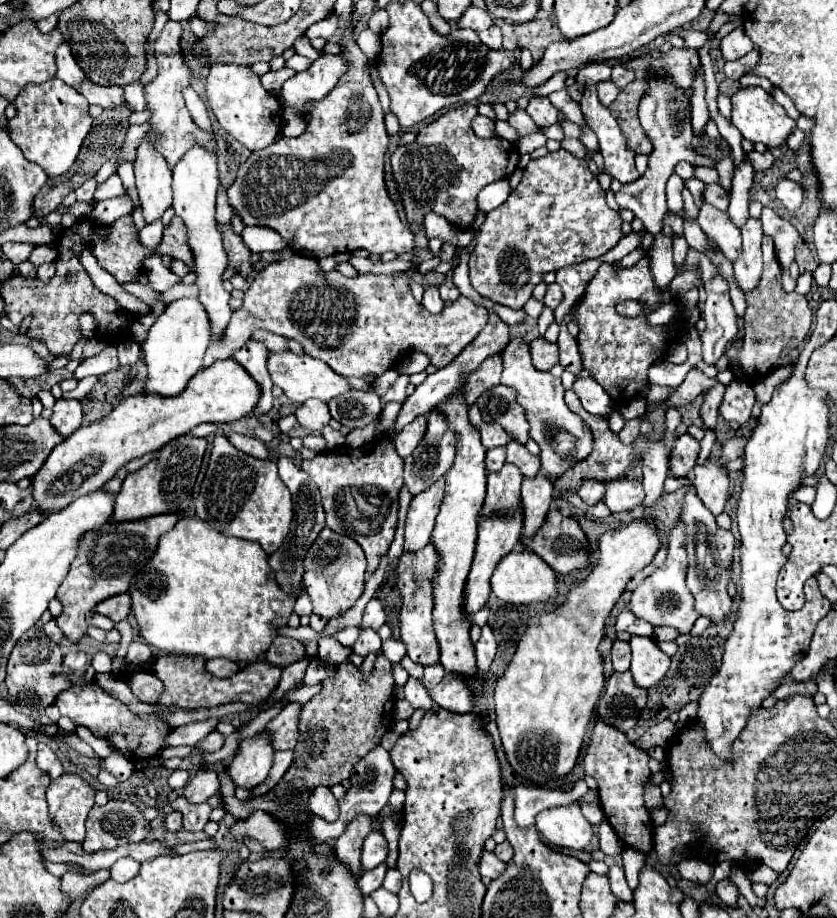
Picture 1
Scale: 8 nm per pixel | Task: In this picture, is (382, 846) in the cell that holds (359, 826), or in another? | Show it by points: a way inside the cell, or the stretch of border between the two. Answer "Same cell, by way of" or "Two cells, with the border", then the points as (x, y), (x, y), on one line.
Two cells, with the border (360, 874), (360, 856), (362, 845), (364, 839), (366, 838), (366, 835), (368, 835), (368, 833), (370, 833), (371, 830), (373, 830)

